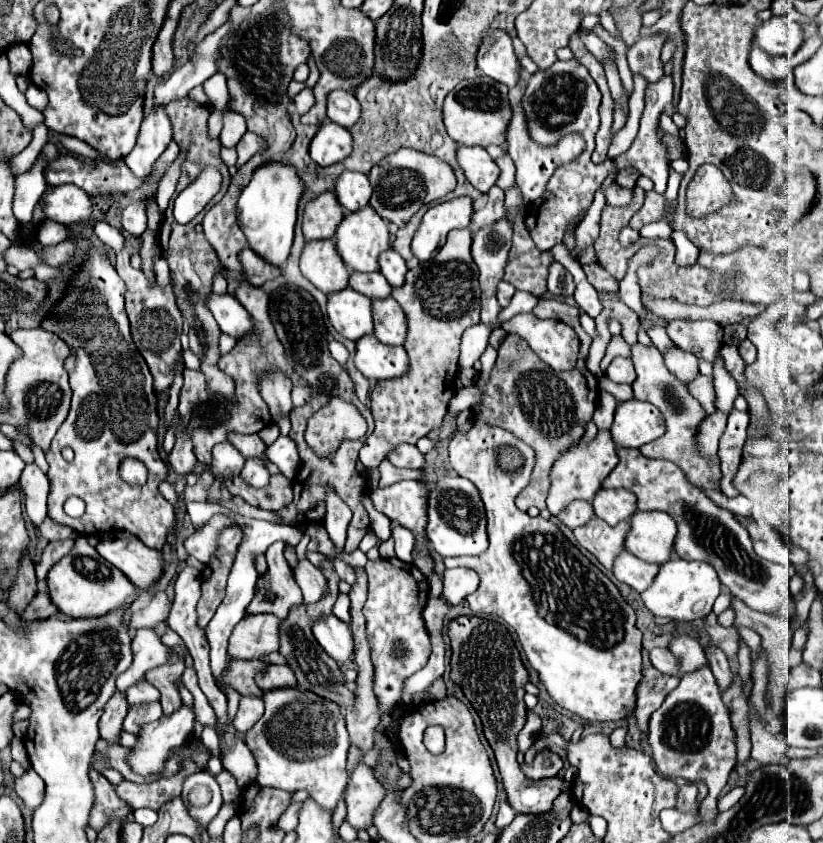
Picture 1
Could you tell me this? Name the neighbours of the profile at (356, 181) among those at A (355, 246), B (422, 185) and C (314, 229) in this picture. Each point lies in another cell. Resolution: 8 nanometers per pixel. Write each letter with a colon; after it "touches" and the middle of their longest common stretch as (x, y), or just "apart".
A: touches (357, 209)
B: touches (372, 188)
C: touches (338, 202)

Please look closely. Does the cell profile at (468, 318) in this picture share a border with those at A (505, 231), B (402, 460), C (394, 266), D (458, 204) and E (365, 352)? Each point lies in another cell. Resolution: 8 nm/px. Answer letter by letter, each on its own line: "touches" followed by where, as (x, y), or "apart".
A: touches (477, 277)
B: touches (399, 445)
C: touches (404, 281)
D: touches (445, 241)
E: touches (404, 374)

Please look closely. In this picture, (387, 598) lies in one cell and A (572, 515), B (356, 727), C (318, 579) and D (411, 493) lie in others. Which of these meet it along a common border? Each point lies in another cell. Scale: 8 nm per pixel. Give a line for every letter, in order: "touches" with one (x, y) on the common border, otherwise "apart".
A: apart
B: touches (369, 643)
C: apart
D: touches (420, 570)

